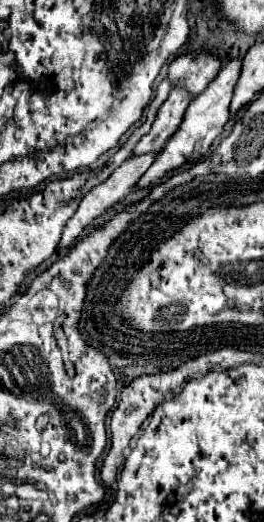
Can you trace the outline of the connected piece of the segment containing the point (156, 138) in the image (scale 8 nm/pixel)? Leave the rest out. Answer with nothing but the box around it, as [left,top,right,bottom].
[133,87,191,157]

